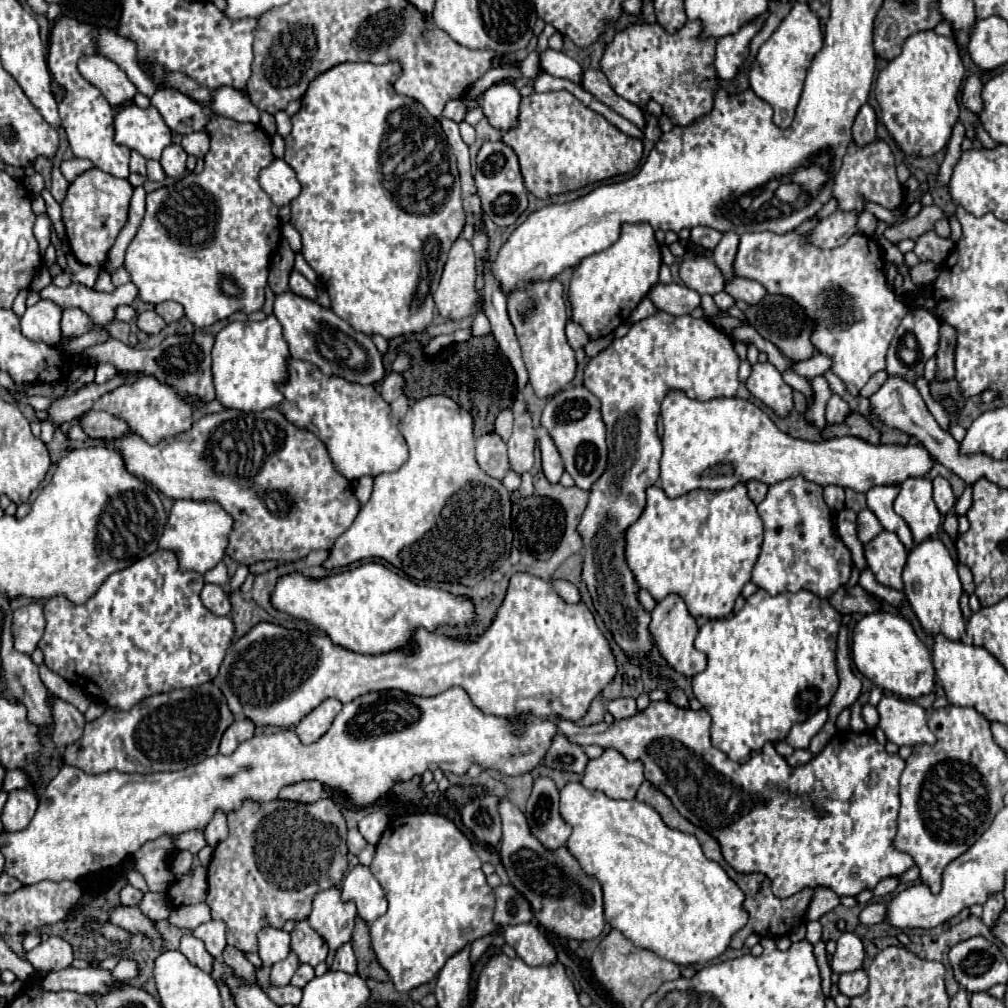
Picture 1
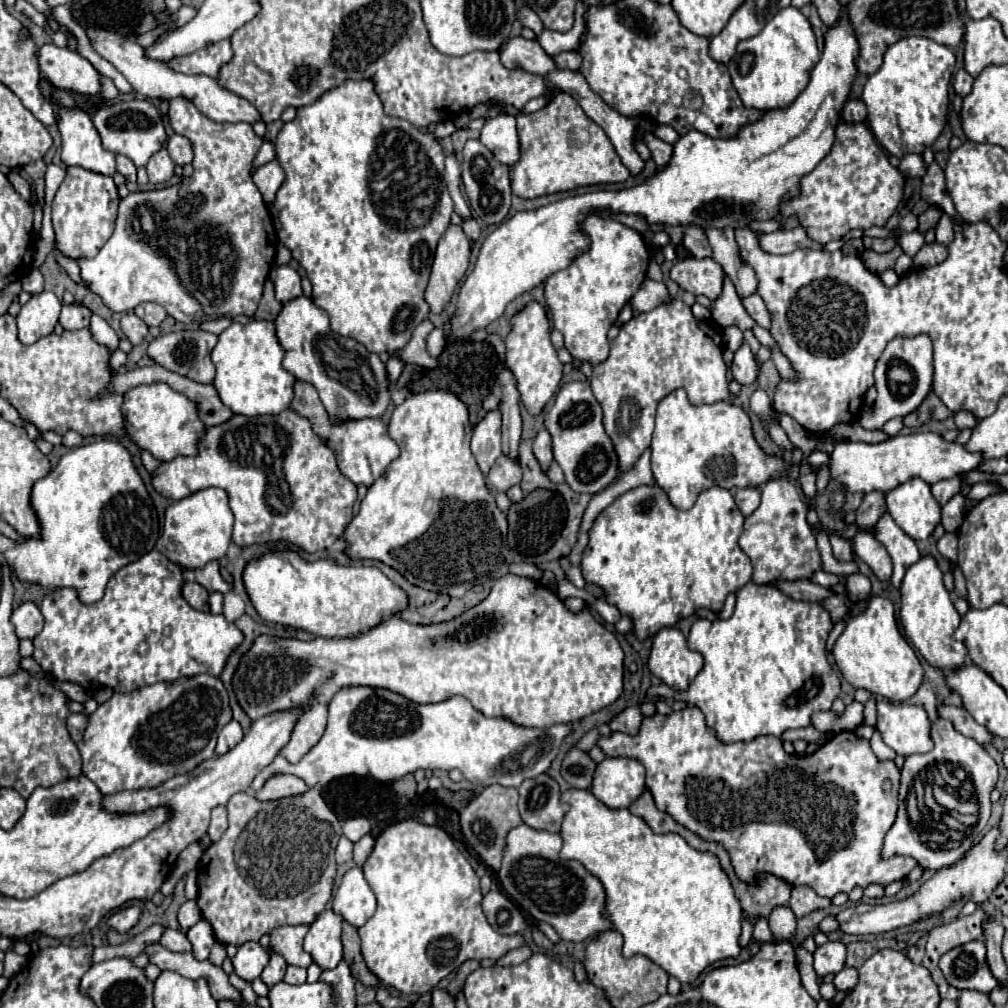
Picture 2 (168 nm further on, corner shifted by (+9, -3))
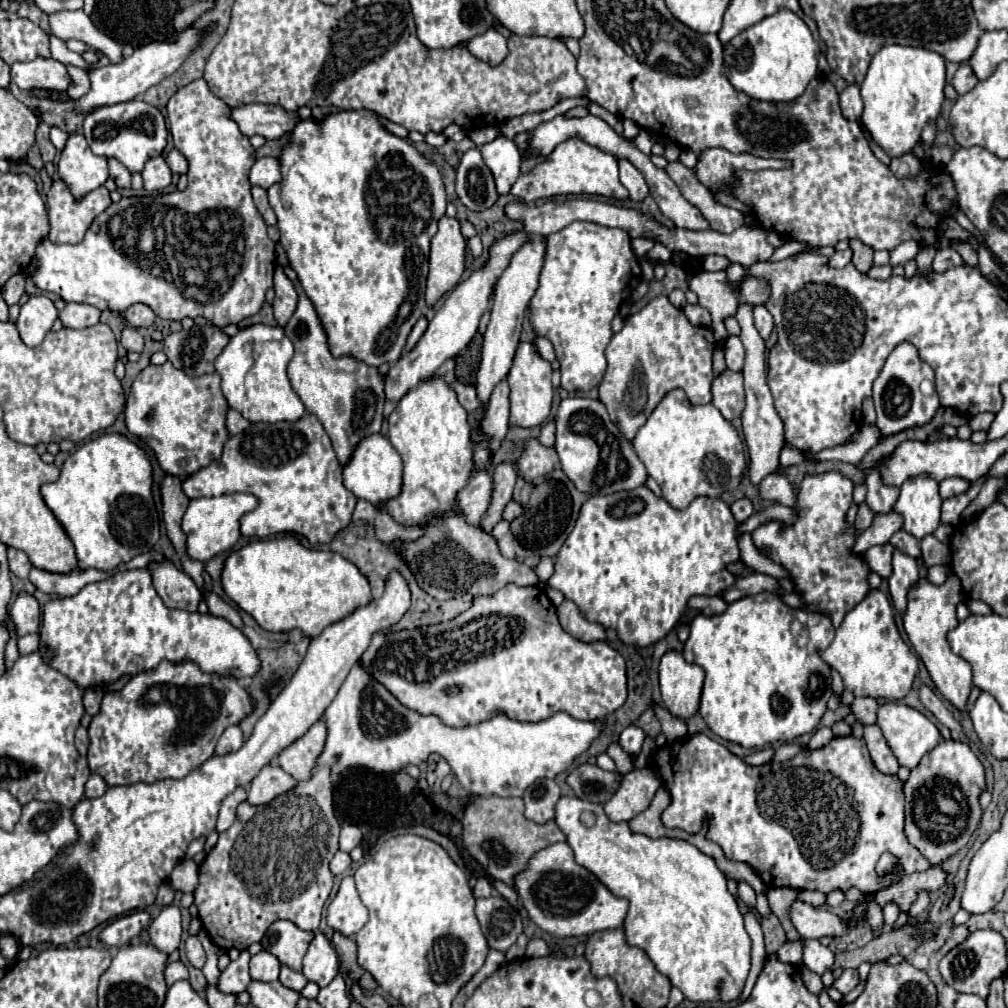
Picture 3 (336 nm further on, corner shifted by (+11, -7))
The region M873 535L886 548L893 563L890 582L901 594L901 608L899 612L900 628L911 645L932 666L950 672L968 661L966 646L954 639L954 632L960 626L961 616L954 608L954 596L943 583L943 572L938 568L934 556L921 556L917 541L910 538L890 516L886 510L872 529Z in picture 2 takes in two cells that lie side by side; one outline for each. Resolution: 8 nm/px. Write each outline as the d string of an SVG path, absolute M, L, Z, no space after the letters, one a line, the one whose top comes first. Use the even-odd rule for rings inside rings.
M886 510L873 526L872 533L890 554L893 572L889 581L899 589L906 570L921 558L917 541L910 538Z
M926 554L906 570L899 586L901 608L898 622L905 637L919 650L924 659L932 666L948 673L962 666L968 661L969 656L966 646L954 639L954 632L960 626L961 616L954 608L954 596L945 588L943 572L938 567L936 558Z

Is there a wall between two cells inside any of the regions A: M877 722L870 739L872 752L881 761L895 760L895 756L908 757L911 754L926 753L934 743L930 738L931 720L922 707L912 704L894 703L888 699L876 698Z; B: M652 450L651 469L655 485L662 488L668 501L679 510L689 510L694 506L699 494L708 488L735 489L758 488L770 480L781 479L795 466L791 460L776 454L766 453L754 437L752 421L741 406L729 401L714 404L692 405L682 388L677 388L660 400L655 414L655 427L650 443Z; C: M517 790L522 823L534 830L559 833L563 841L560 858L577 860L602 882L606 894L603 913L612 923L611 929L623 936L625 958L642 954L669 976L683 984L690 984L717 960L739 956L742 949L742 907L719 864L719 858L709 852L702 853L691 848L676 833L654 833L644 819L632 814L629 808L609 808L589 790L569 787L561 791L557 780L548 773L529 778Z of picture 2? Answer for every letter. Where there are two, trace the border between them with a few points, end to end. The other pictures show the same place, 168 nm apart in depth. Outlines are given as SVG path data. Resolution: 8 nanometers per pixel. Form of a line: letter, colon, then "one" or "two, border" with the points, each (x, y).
A: two, border (875, 731), (884, 742), (896, 754)
B: one
C: two, border (561, 791), (559, 801), (564, 807), (564, 812), (559, 832)

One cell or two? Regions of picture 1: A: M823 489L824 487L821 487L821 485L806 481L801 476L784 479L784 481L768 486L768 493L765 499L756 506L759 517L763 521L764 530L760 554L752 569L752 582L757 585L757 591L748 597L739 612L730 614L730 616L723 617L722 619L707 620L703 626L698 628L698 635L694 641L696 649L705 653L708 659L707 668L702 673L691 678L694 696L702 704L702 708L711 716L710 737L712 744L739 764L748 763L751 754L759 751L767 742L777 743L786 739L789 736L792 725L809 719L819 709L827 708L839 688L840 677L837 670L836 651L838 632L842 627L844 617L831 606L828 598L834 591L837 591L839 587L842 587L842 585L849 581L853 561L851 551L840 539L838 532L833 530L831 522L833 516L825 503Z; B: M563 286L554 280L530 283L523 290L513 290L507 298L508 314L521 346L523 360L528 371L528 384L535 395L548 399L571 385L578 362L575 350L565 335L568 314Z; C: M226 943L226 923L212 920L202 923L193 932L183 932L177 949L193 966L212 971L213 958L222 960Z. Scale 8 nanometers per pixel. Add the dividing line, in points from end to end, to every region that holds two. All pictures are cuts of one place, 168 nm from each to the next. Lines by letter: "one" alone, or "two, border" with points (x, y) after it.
A: two, border (757, 588), (762, 588), (772, 595), (806, 589), (827, 599)
B: one
C: two, border (192, 932), (203, 944), (214, 957)

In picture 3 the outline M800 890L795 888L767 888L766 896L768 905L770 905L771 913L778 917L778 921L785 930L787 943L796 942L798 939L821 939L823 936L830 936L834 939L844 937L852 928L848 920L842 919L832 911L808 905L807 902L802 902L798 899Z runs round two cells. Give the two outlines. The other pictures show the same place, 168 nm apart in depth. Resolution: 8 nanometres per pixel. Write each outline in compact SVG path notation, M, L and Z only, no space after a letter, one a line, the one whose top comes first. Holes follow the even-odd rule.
M788 887L767 888L766 891L770 911L778 917L782 929L785 930L787 943L796 942L798 939L801 939L800 933L797 933L789 916L790 906L794 903L794 900L798 899L800 892L800 890Z
M799 899L794 900L790 906L789 916L801 940L821 939L823 936L838 939L852 930L848 920L827 909L814 908Z

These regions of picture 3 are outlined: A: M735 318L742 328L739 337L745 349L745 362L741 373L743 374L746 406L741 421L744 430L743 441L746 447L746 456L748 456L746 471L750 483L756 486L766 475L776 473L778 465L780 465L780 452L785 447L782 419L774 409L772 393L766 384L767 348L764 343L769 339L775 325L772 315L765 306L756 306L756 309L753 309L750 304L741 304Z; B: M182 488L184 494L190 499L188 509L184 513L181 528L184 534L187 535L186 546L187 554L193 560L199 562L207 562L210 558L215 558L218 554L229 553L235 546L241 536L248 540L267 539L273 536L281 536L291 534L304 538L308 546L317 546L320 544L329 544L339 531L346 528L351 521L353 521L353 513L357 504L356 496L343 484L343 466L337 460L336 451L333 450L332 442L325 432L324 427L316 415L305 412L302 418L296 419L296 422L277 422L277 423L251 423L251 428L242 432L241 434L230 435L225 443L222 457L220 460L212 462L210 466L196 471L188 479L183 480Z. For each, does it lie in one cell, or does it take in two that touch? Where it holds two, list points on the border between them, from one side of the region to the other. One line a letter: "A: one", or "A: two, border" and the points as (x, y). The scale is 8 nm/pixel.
A: two, border (753, 309), (753, 326), (765, 340)
B: two, border (190, 499), (235, 491), (251, 493), (257, 499), (257, 503), (239, 520), (242, 535)

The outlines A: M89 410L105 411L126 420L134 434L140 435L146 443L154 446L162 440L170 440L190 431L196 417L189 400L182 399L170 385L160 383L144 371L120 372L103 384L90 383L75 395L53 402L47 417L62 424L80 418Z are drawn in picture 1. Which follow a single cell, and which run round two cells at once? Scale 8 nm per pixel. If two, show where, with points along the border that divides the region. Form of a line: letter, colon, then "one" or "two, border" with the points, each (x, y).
A: two, border (146, 374), (140, 375), (133, 382), (122, 384), (106, 392), (93, 405), (92, 409)

